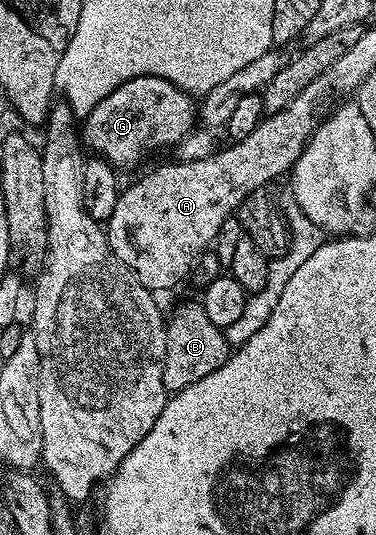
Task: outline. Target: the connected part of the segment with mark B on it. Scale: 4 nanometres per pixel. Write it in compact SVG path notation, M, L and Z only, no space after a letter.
M183 303L176 309L165 323L167 329L167 344L163 358L163 384L168 392L180 391L193 381L208 376L222 365L228 358L231 348L227 343L224 330L213 325L206 316L203 307L198 303Z

